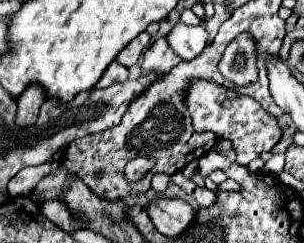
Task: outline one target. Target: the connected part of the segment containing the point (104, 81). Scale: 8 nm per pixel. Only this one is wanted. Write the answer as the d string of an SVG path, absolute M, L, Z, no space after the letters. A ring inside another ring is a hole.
M114 61L114 63L110 63L110 67L104 71L104 75L100 77L100 81L94 87L104 89L104 87L108 87L112 83L120 83L124 79L128 79L128 69L124 65L120 65L118 61Z

